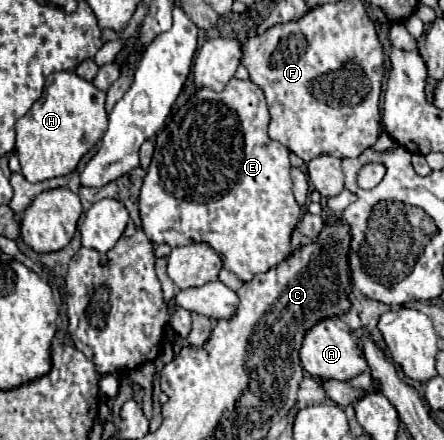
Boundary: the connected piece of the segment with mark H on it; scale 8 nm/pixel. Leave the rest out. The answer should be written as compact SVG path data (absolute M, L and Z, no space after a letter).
M60 72L54 78L40 100L32 104L30 112L16 122L16 154L28 182L36 184L64 176L78 166L80 158L96 146L108 128L104 98L106 94L102 90L74 72Z

